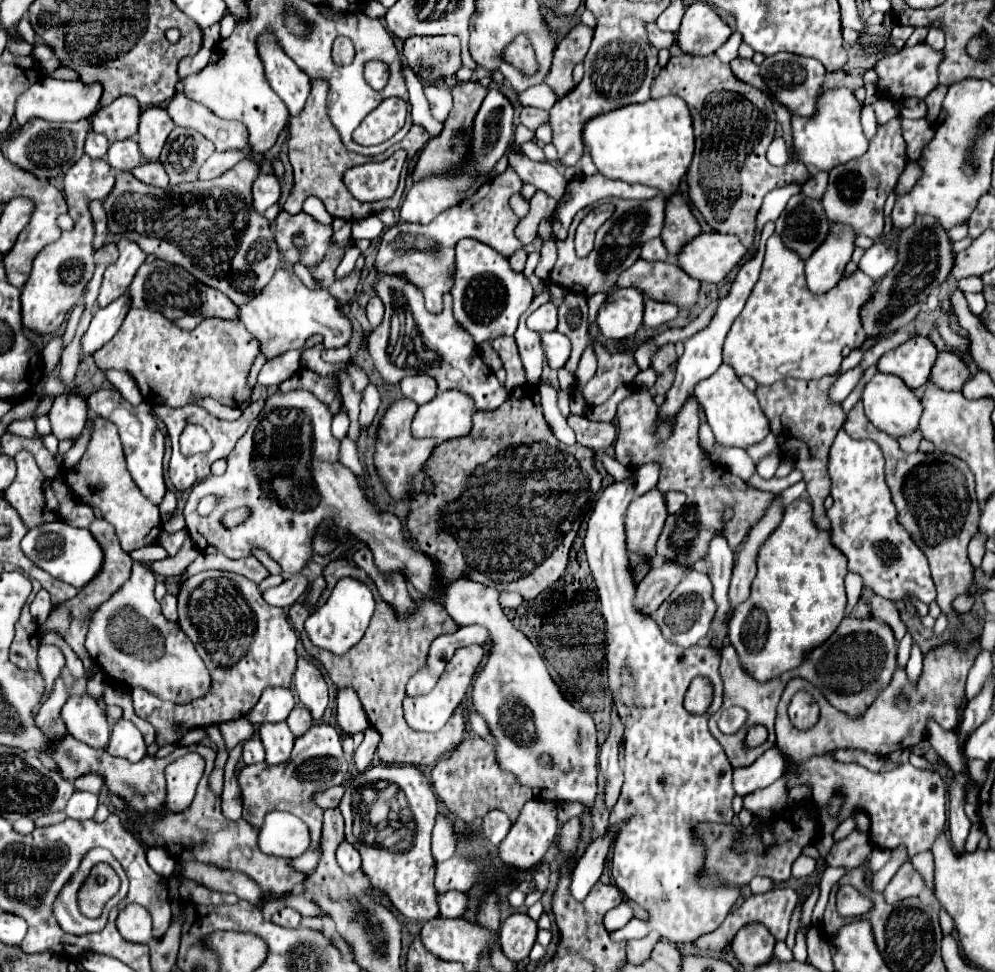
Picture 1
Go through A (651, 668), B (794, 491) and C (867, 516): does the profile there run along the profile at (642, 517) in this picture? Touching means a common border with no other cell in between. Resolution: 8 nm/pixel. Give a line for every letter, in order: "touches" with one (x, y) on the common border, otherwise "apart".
A: touches (624, 526)
B: apart
C: apart

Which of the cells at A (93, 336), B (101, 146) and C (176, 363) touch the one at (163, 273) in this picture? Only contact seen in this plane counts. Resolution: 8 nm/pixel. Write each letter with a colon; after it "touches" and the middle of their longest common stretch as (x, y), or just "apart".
A: touches (129, 299)
B: apart
C: touches (153, 310)

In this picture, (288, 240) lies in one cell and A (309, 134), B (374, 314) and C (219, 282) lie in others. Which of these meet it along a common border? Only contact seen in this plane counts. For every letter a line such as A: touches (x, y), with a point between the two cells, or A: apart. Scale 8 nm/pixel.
A: touches (290, 213)
B: apart
C: touches (277, 244)

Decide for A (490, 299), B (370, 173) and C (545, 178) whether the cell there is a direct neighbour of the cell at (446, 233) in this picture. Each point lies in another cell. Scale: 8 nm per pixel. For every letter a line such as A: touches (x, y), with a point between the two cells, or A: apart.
A: touches (479, 241)
B: apart
C: touches (517, 173)

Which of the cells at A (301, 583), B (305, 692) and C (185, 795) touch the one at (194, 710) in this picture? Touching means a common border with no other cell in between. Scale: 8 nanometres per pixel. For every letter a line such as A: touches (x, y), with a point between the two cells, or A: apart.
A: touches (272, 605)
B: touches (295, 669)
C: apart

